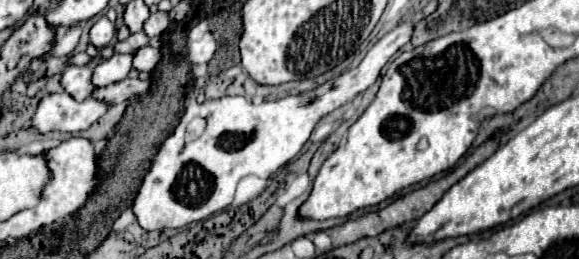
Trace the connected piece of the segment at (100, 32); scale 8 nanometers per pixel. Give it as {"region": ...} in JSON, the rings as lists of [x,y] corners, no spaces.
{"region":[[[101,16],[93,26],[91,26],[91,32],[89,32],[89,40],[95,48],[105,48],[111,38],[115,36],[115,24],[109,22],[105,16]]]}

